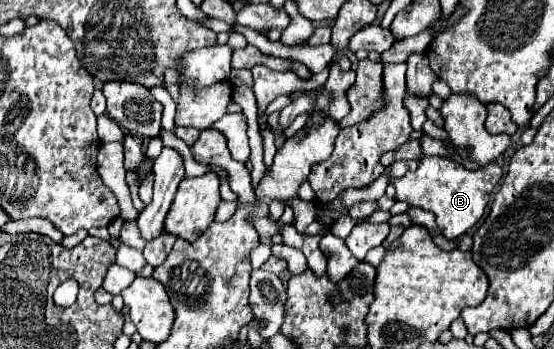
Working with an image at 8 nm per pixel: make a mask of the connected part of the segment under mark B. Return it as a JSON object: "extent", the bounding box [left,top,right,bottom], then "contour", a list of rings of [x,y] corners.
{"extent":[397,157,501,239],"contour":[[[423,157],[417,171],[411,171],[397,181],[397,199],[409,203],[411,207],[421,207],[437,217],[437,227],[445,239],[457,239],[467,233],[483,217],[489,203],[489,195],[501,179],[501,167],[497,163],[485,165],[481,169],[467,169],[447,157]]]}

